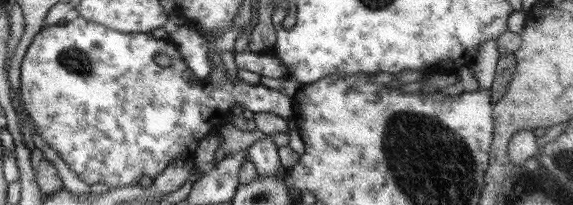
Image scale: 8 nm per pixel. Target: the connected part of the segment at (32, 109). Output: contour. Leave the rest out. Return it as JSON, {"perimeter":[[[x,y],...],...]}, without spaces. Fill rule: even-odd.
{"perimeter":[[[74,16],[69,19],[67,24],[52,25],[44,28],[35,38],[29,49],[26,50],[25,58],[22,62],[22,73],[20,76],[20,96],[23,99],[24,106],[34,122],[37,136],[58,152],[58,156],[68,164],[72,172],[76,172],[80,180],[86,184],[93,185],[96,183],[104,183],[110,188],[122,188],[124,186],[132,186],[140,182],[142,176],[150,176],[150,178],[158,177],[174,160],[180,157],[189,159],[194,158],[196,148],[198,148],[201,140],[212,131],[217,130],[220,126],[228,122],[230,110],[234,104],[242,106],[242,110],[250,110],[253,113],[267,112],[277,114],[282,118],[291,118],[295,114],[295,106],[293,98],[282,94],[282,92],[266,87],[261,83],[252,85],[244,80],[234,76],[235,73],[228,74],[225,72],[222,60],[219,54],[211,51],[209,54],[211,62],[213,62],[213,72],[206,78],[196,77],[190,68],[181,58],[178,48],[166,39],[158,40],[150,33],[122,33],[121,31],[112,30],[110,27],[104,27],[101,23],[90,22],[84,17]],[[156,54],[167,54],[171,59],[170,68],[161,68],[155,61]]]}

